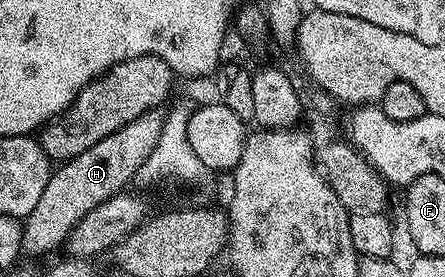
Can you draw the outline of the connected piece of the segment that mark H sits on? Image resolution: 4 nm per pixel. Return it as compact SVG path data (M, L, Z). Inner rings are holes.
M158 109L143 113L143 117L135 117L127 125L107 137L103 141L95 141L91 149L83 149L83 153L74 159L66 159L61 167L52 172L47 181L47 189L43 189L43 197L39 197L39 205L26 215L21 229L21 250L28 255L45 255L52 247L66 242L68 235L76 227L84 215L91 213L95 205L103 205L111 197L122 194L125 187L134 178L140 176L141 166L151 155L159 141L159 133L163 133L166 112Z

